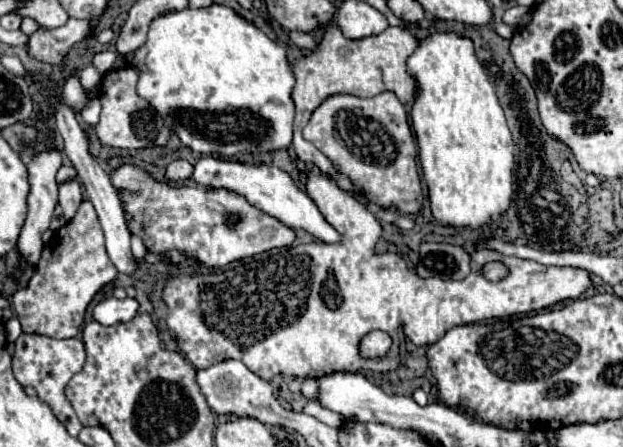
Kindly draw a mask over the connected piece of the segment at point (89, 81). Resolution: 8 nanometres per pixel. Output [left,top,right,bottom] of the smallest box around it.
[81,68,101,90]

